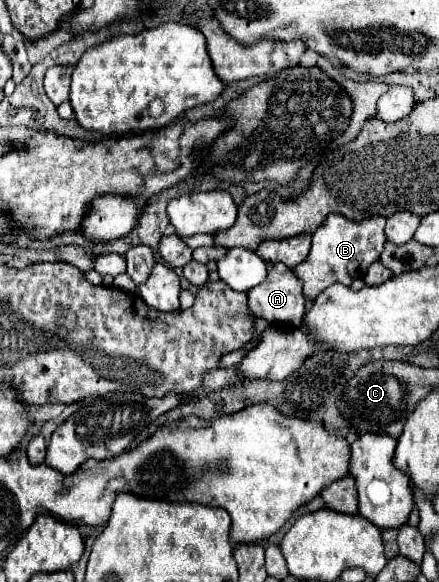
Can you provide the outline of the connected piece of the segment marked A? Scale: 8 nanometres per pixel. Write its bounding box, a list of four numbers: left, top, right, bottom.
[247,263,305,325]

